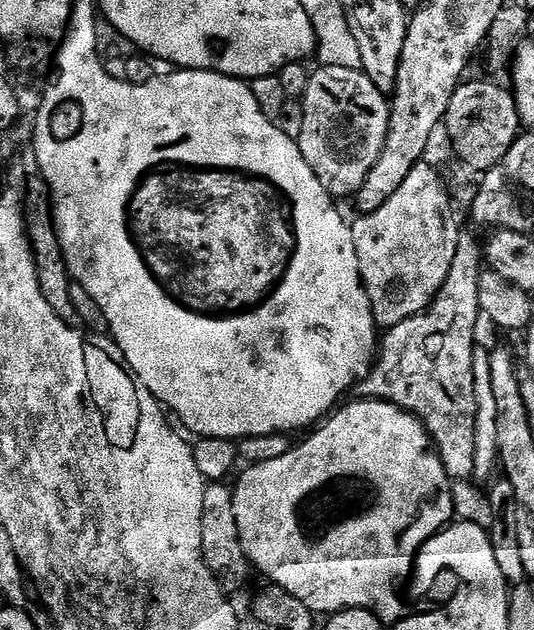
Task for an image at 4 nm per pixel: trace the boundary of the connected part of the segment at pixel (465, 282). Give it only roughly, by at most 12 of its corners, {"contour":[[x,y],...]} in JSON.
{"contour":[[481,240],[432,304],[383,332],[360,399],[423,423],[474,471]]}

